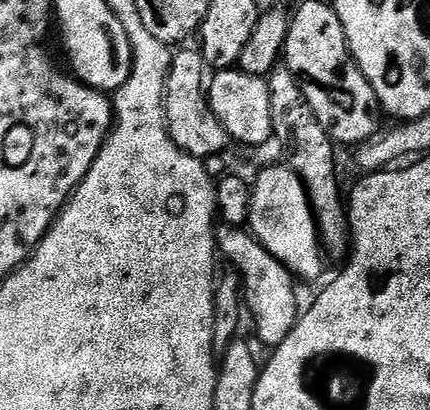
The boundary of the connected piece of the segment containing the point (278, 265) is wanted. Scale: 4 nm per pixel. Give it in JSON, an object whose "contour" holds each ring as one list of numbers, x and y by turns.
{"contour":[[221,223,216,229,216,246,221,257,224,256,229,260,231,267,240,275,240,283,244,294,244,303,246,305,247,315,252,316,252,320,256,323,256,336,264,344,269,344,269,349,275,350,279,348,282,341,287,338,294,330,296,321,302,315,302,304,300,308,300,300,296,297,297,281,293,278,288,268,282,266,282,262,278,262,278,258,274,258,274,254,270,254,270,250,266,250,266,246,262,246,256,241,255,236,247,227,235,228,226,223]]}

